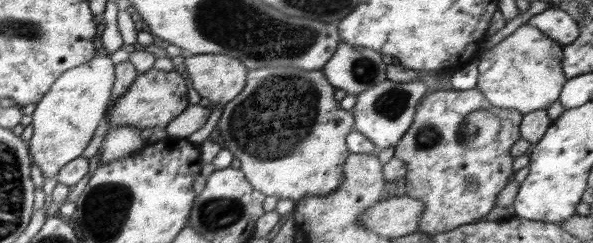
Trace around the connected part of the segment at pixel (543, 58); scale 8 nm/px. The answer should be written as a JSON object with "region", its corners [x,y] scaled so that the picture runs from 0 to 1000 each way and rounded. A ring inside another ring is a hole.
{"region":[[[880,99],[808,235],[804,370],[838,449],[872,453],[879,473],[922,444],[943,407],[956,329],[949,309],[949,185],[919,148],[904,107]]]}

